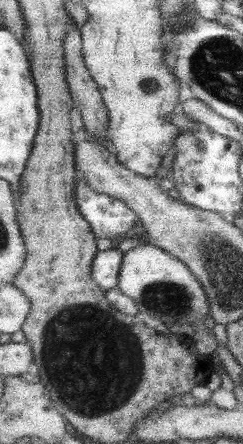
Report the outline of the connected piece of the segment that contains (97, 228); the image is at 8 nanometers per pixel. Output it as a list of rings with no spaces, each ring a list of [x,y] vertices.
[[[78,172],[76,179],[76,202],[84,218],[92,225],[97,238],[118,239],[134,231],[138,214],[126,202],[116,197],[98,193],[86,183],[84,173]]]

